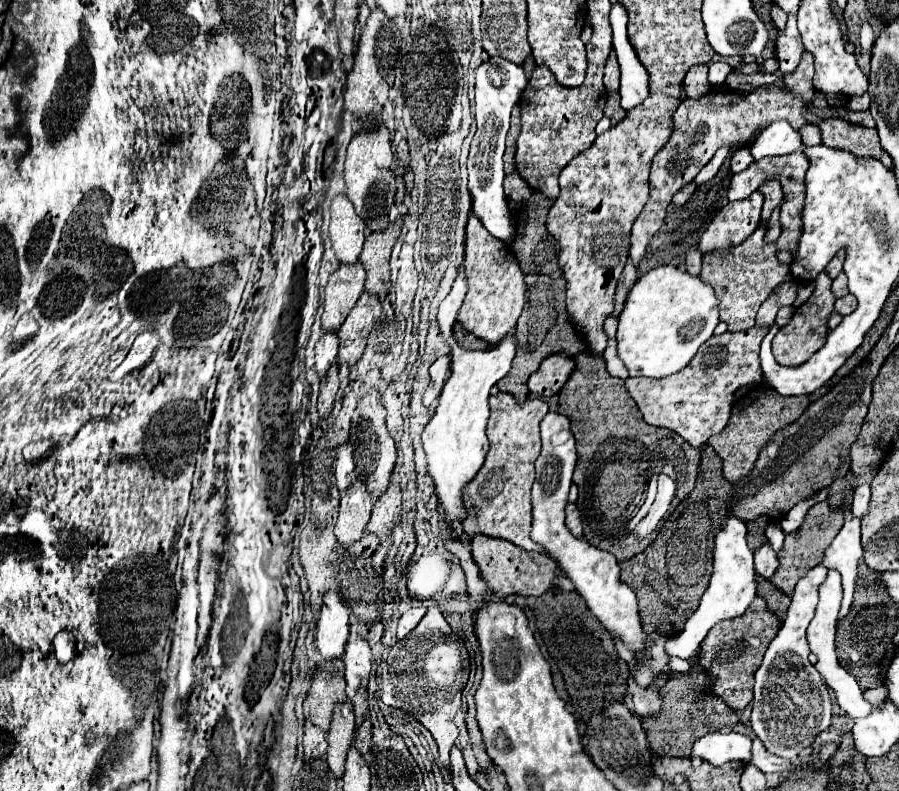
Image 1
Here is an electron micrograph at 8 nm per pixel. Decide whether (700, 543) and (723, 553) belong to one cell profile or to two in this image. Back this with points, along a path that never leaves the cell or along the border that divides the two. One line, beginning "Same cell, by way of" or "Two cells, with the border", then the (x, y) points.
Two cells, with the border (685, 623), (696, 611), (702, 594), (708, 588), (710, 576), (712, 575), (714, 538), (716, 532), (725, 524), (728, 514)

